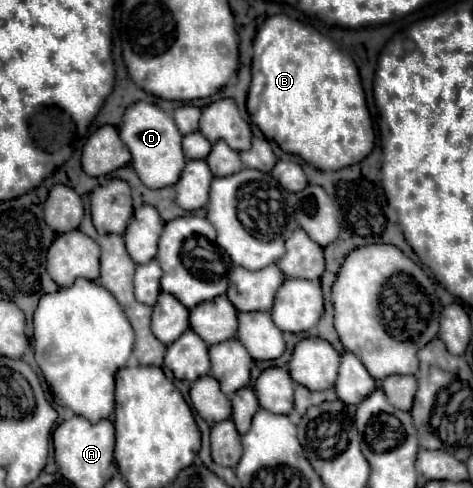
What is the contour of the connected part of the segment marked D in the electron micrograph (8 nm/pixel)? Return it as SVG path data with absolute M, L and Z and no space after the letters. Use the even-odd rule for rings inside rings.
M138 101L124 111L122 123L118 125L118 133L120 133L120 139L128 145L130 153L132 153L130 165L134 167L140 181L148 189L170 187L178 181L178 177L186 165L186 157L184 157L182 145L180 145L182 133L176 129L176 123L172 121L170 113L162 111L160 107L156 107L152 103Z

